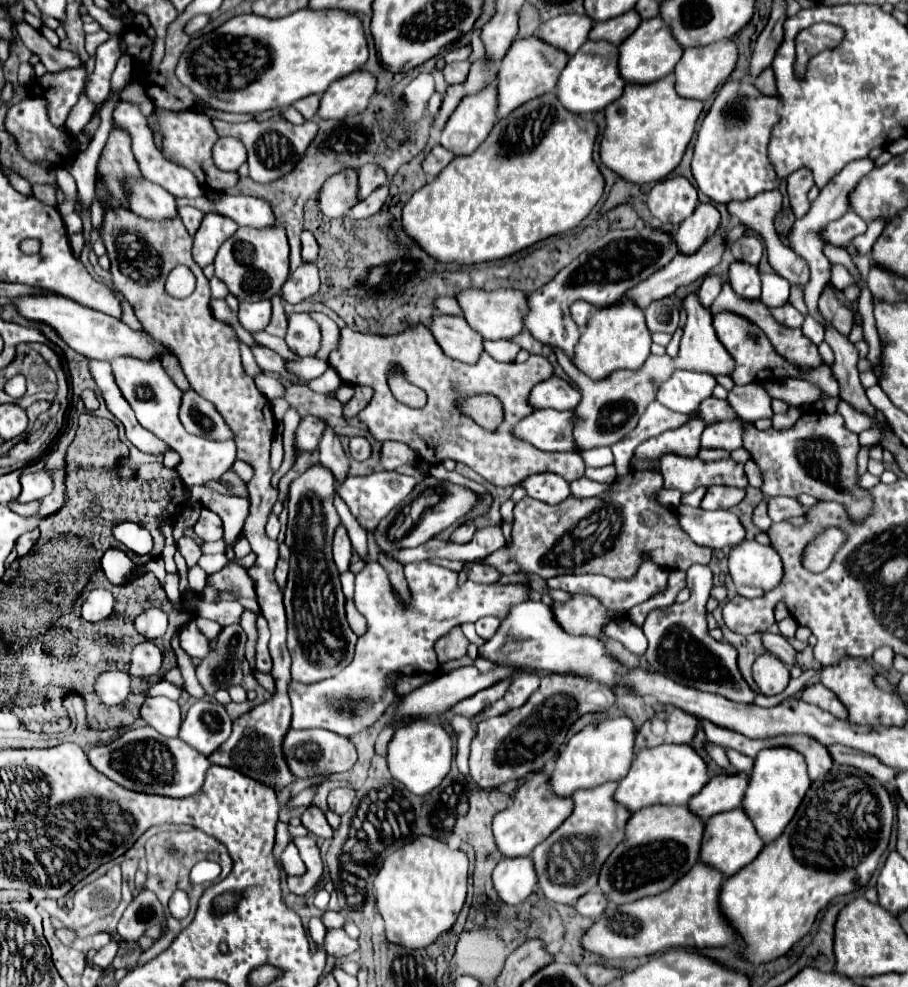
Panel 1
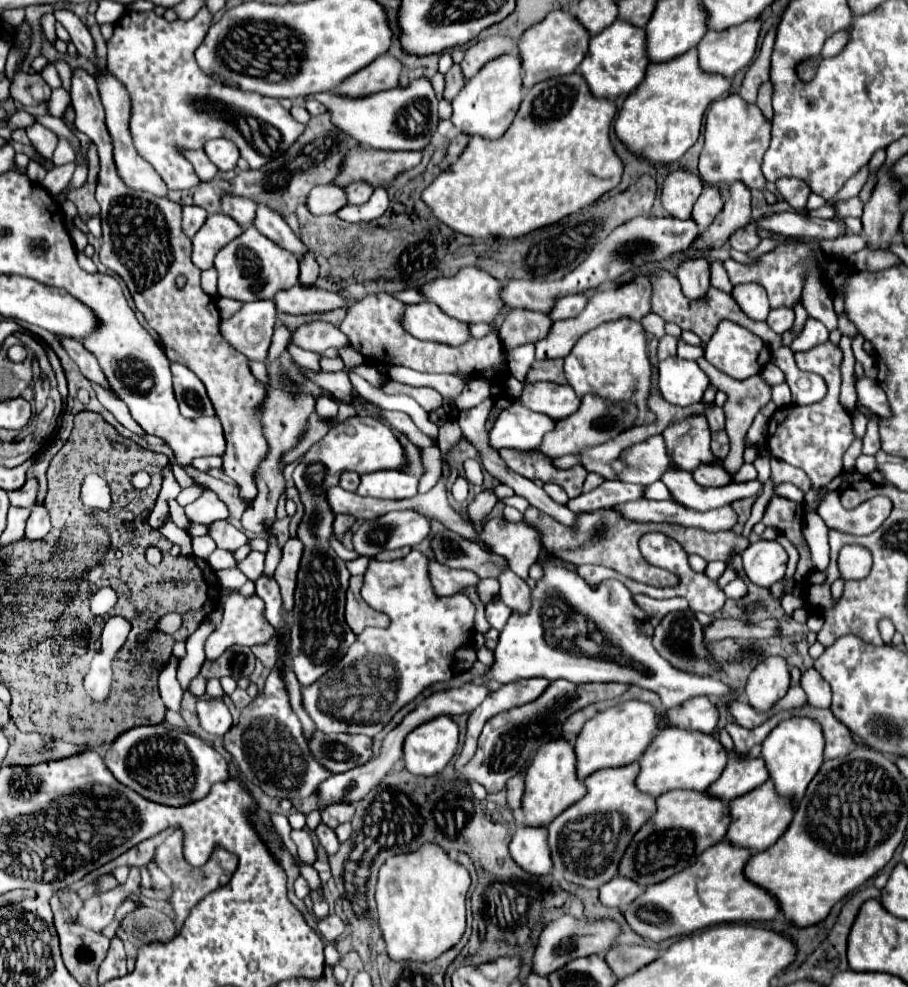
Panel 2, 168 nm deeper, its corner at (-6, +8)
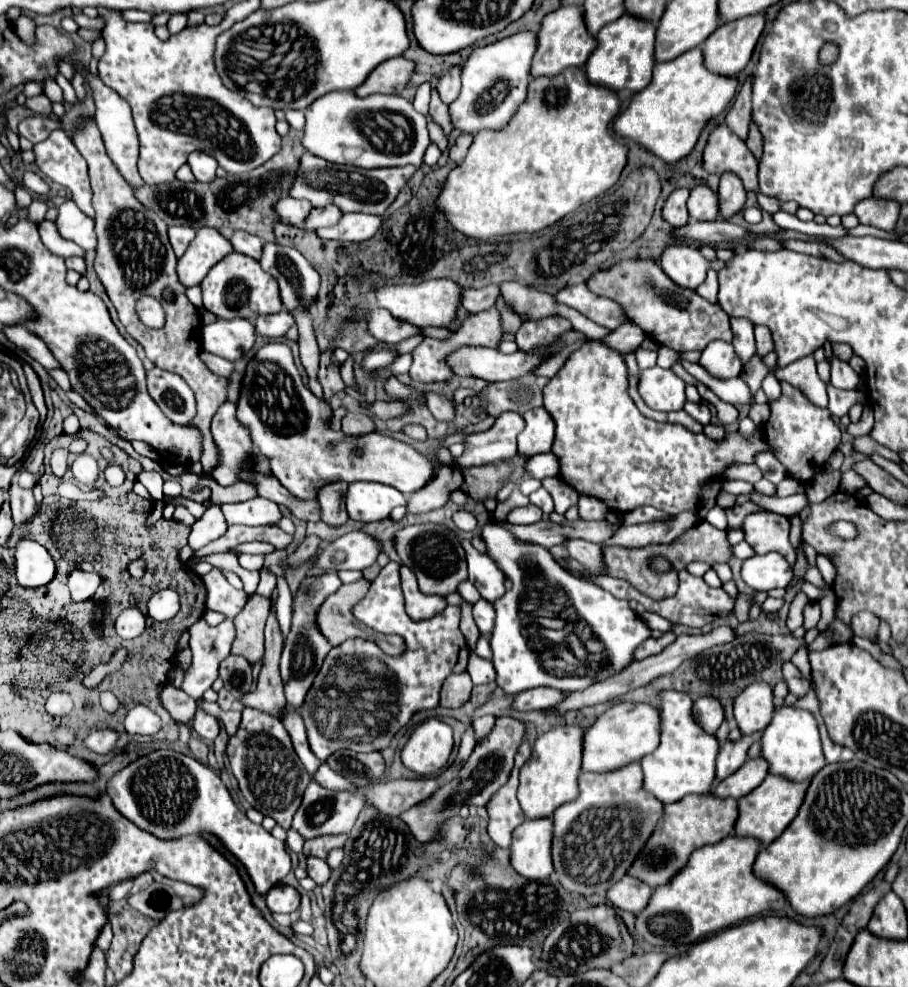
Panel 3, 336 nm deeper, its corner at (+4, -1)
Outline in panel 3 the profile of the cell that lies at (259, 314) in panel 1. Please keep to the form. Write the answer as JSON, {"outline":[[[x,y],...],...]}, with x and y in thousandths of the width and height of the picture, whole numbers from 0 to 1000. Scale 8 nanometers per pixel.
{"outline":[[[240,323],[222,333],[222,352],[244,364],[262,366],[282,348],[282,331],[273,323]]]}

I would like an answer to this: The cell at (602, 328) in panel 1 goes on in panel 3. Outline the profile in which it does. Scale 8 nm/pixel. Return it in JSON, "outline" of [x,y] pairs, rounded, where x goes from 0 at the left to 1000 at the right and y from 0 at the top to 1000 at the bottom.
{"outline":[[[661,343],[645,345],[641,352],[628,358],[619,374],[599,392],[599,412],[612,427],[612,445],[608,457],[617,463],[617,481],[639,499],[654,502],[672,516],[687,520],[707,512],[718,512],[738,522],[756,516],[769,516],[771,491],[778,485],[791,481],[804,469],[828,469],[833,459],[848,457],[839,439],[833,439],[826,445],[808,439],[797,443],[797,449],[784,449],[773,439],[762,439],[749,431],[711,425],[692,400],[692,372],[687,360]]]}

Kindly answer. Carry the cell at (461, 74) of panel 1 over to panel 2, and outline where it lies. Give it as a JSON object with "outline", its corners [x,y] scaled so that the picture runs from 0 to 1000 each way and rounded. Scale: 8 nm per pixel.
{"outline":[[[500,65],[493,73],[491,73],[491,77],[489,77],[489,81],[491,81],[491,87],[489,87],[489,101],[498,101],[507,91],[509,91],[509,87],[511,87],[511,77],[509,77],[509,73],[507,73],[507,67],[504,65]]]}

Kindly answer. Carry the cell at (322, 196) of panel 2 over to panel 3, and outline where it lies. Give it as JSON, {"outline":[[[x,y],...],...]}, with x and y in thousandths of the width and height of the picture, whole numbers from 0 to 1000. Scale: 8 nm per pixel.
{"outline":[[[317,200],[317,202],[311,202],[308,206],[304,206],[304,214],[308,214],[308,224],[315,224],[326,230],[335,230],[335,224],[344,212],[346,212],[344,206],[328,204],[324,200]]]}

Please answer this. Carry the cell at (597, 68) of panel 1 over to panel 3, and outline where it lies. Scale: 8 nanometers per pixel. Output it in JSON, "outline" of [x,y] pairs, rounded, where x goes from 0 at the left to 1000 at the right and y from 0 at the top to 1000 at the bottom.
{"outline":[[[685,15],[683,19],[665,25],[656,35],[659,46],[643,66],[648,82],[672,92],[692,90],[696,94],[703,94],[714,88],[720,68],[720,33],[722,25],[705,23],[705,19],[696,19],[696,15]]]}

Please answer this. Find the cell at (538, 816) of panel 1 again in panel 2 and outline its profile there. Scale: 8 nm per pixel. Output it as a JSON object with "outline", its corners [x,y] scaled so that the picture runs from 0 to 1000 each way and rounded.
{"outline":[[[619,746],[615,752],[606,752],[597,756],[597,760],[590,762],[581,784],[579,784],[579,802],[575,811],[575,823],[577,823],[577,837],[601,837],[606,835],[617,823],[621,823],[626,817],[637,813],[645,806],[643,792],[634,786],[634,764],[632,756]]]}

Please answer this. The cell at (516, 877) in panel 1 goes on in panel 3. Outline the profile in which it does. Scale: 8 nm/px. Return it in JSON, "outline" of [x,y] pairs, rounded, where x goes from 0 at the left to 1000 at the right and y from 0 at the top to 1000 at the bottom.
{"outline":[[[579,830],[564,844],[562,876],[579,891],[601,891],[610,882],[606,854],[608,830]]]}

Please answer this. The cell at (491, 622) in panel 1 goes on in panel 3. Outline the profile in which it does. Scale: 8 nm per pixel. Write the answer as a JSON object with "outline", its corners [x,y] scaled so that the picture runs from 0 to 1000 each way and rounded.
{"outline":[[[529,607],[526,611],[522,611],[520,621],[522,621],[522,629],[524,629],[529,641],[540,643],[542,635],[544,635],[544,627],[546,627],[546,619],[544,619],[542,611],[537,611],[535,607]]]}

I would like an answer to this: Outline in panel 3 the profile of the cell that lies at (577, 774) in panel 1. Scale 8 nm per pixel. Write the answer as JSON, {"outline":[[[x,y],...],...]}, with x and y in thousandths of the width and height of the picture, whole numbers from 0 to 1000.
{"outline":[[[678,712],[665,720],[641,749],[641,781],[676,781],[692,773],[705,771],[718,763],[727,753],[727,726],[725,718],[711,712]]]}

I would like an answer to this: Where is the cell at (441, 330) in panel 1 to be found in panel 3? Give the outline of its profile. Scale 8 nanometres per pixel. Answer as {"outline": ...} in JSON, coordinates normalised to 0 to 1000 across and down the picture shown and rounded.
{"outline":[[[410,313],[405,323],[405,337],[423,348],[438,348],[443,343],[465,339],[465,333],[432,321],[432,317],[425,313]]]}

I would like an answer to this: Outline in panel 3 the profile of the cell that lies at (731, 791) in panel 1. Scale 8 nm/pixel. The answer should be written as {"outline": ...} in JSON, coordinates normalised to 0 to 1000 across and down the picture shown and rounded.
{"outline":[[[839,767],[824,769],[811,783],[806,783],[797,791],[793,791],[789,797],[784,797],[782,803],[793,810],[800,810],[800,807],[815,810],[824,805],[826,801],[830,801],[841,791],[844,785],[846,785],[846,773],[841,773]]]}

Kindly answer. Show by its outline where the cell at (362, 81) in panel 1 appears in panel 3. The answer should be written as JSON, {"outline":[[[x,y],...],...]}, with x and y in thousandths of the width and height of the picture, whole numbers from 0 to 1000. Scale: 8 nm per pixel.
{"outline":[[[434,58],[427,60],[423,64],[419,64],[407,76],[405,80],[390,90],[390,94],[394,98],[403,98],[410,94],[432,94],[432,96],[441,96],[443,90],[447,88],[452,76],[456,72],[456,64],[445,60],[445,58]]]}

